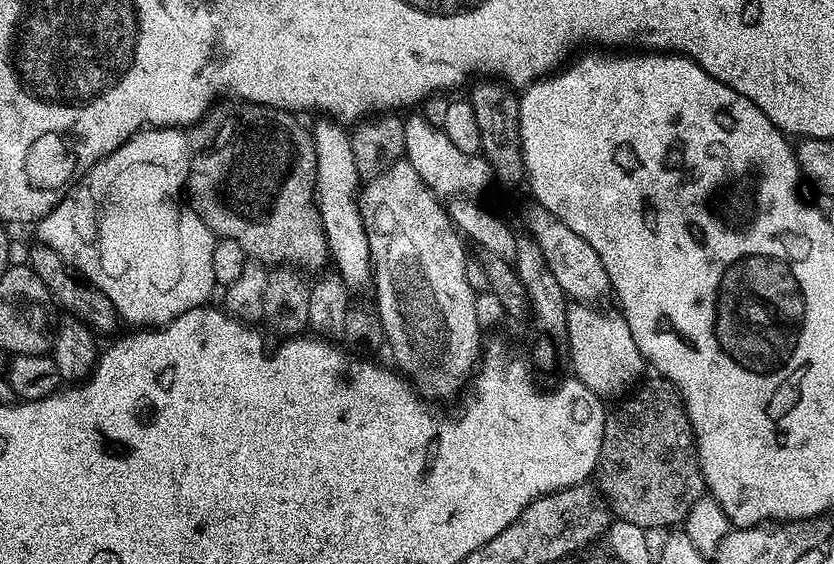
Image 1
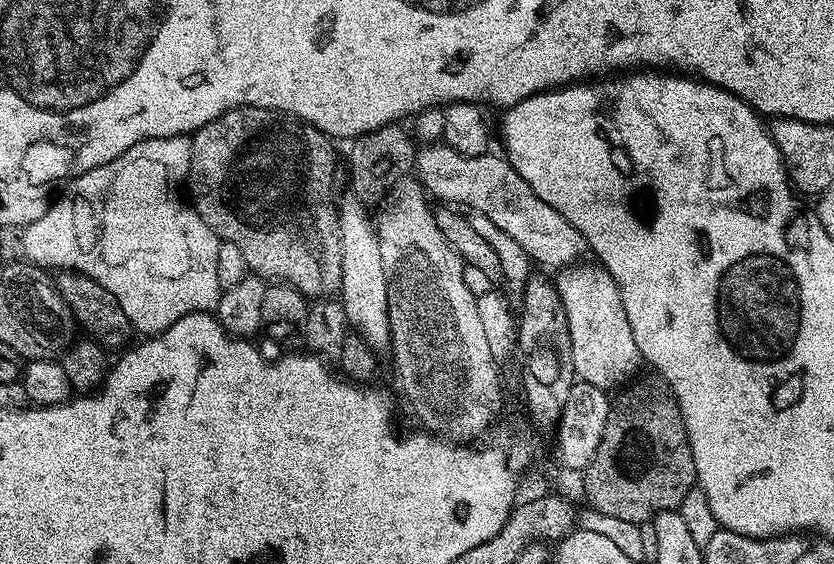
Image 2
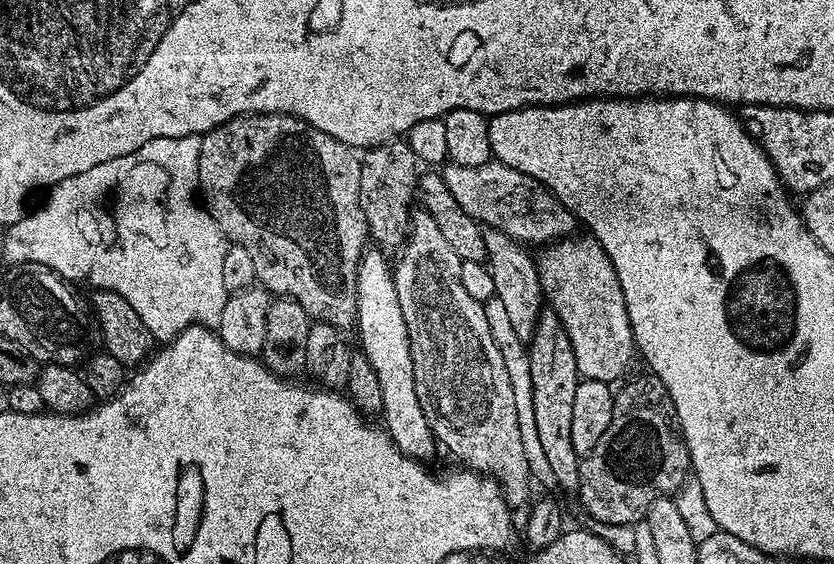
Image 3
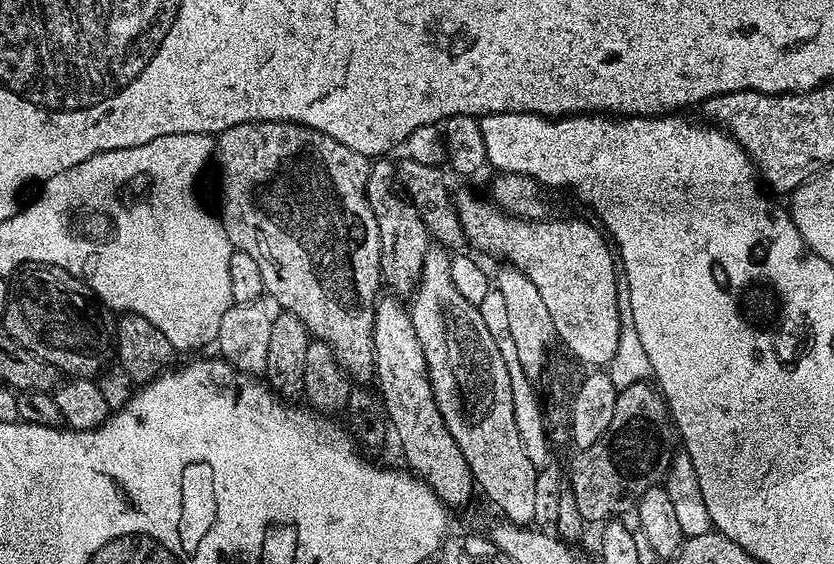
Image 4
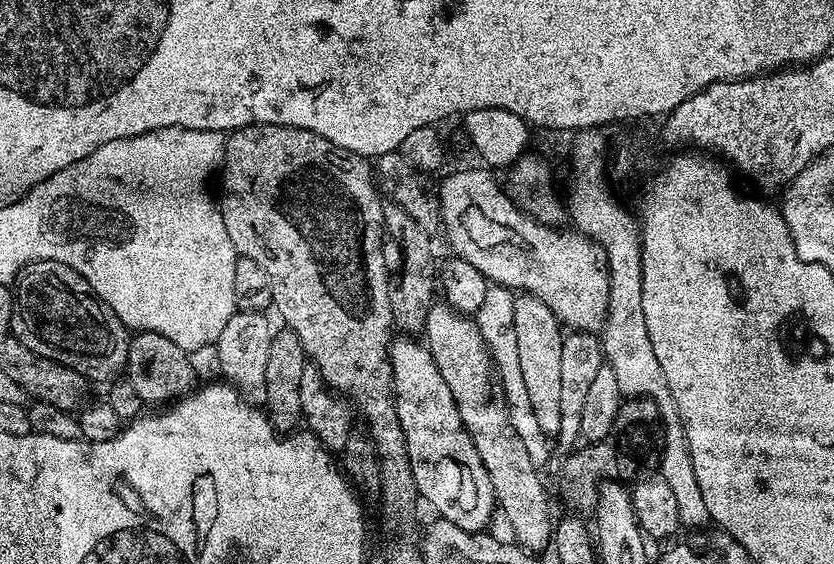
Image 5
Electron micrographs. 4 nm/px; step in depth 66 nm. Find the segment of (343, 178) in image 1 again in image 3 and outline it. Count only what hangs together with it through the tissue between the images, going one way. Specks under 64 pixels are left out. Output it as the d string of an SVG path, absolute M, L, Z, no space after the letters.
M365 247L361 257L356 287L356 322L354 332L360 335L359 351L369 360L382 388L382 424L388 437L403 456L428 462L438 449L438 441L422 414L418 394L414 390L413 366L409 356L409 338L402 306L398 306L398 290L394 286L390 260L379 247Z

